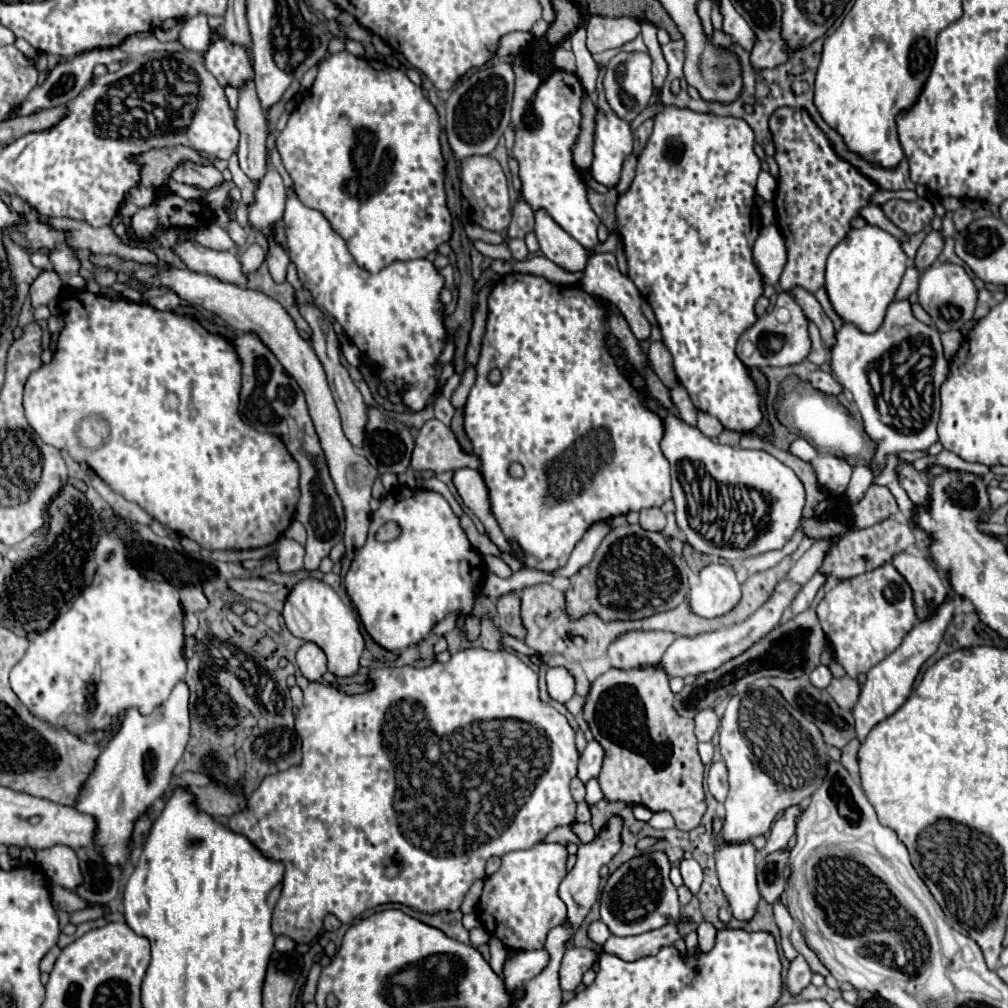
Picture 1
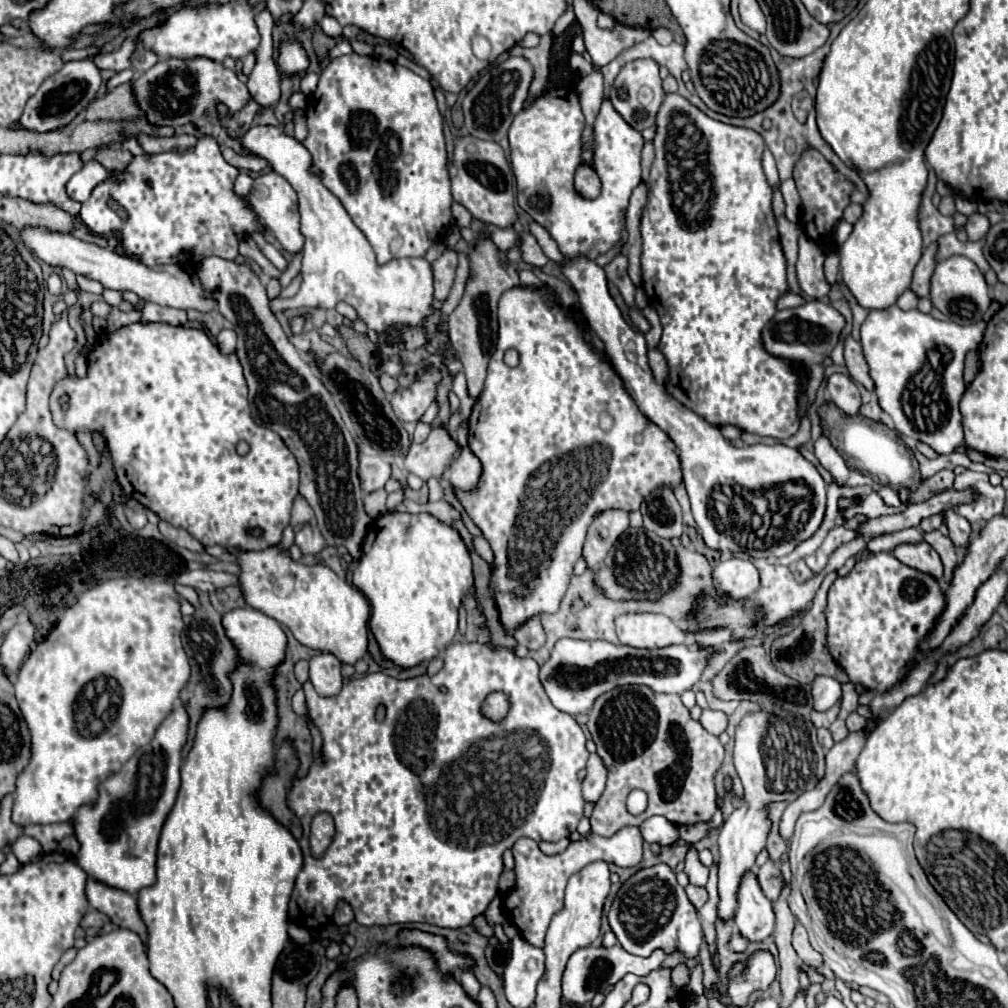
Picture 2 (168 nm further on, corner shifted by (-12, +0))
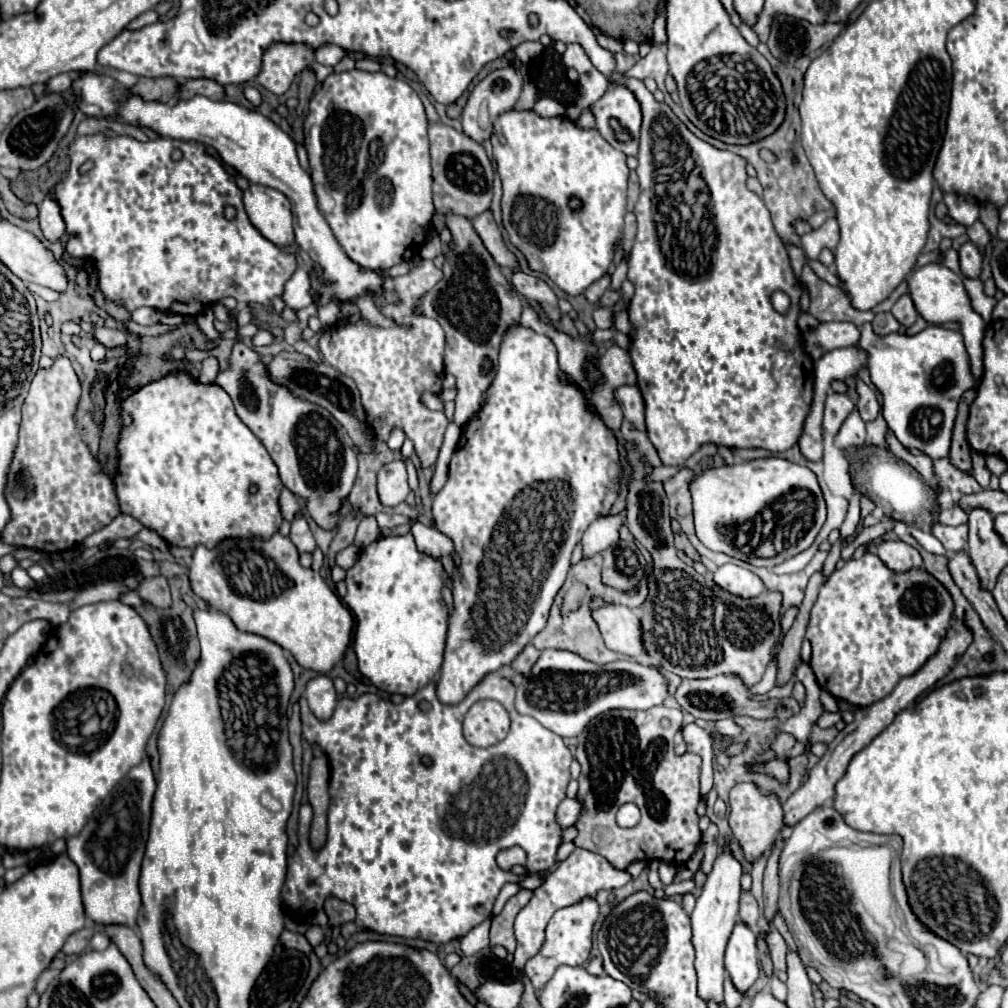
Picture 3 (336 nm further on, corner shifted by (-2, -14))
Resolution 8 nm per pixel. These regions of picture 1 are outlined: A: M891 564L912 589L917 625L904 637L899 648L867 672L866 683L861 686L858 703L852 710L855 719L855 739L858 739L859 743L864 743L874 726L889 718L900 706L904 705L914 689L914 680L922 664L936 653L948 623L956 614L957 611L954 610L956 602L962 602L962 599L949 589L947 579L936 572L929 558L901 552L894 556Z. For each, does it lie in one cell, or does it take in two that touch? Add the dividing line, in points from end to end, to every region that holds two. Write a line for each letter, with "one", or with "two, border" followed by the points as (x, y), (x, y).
A: two, border (950, 589), (946, 600), (930, 617), (917, 623)

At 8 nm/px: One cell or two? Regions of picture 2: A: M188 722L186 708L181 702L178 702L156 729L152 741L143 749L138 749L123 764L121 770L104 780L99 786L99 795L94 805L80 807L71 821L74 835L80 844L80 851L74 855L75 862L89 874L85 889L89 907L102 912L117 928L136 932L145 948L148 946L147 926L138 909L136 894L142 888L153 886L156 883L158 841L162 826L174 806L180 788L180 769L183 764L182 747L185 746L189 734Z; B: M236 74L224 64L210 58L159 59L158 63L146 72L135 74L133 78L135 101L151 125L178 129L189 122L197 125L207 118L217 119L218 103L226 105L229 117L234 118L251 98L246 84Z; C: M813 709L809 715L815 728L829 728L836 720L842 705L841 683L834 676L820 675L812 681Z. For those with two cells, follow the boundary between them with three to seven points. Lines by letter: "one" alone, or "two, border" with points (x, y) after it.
A: two, border (89, 877), (91, 876), (101, 883), (135, 895)
B: one
C: two, border (840, 697), (831, 707), (823, 711), (812, 710)

